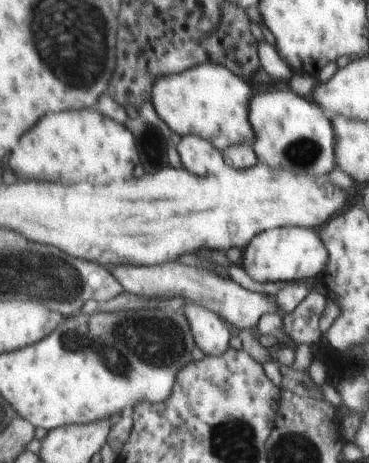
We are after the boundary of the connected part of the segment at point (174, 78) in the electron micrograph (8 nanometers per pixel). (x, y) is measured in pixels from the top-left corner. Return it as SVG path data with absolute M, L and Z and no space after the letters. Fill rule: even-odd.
M200 63L200 66L180 74L162 75L153 80L150 100L156 116L175 132L176 138L196 135L208 139L219 151L230 145L253 144L255 134L248 120L248 105L252 84L238 78L230 69L217 63Z

